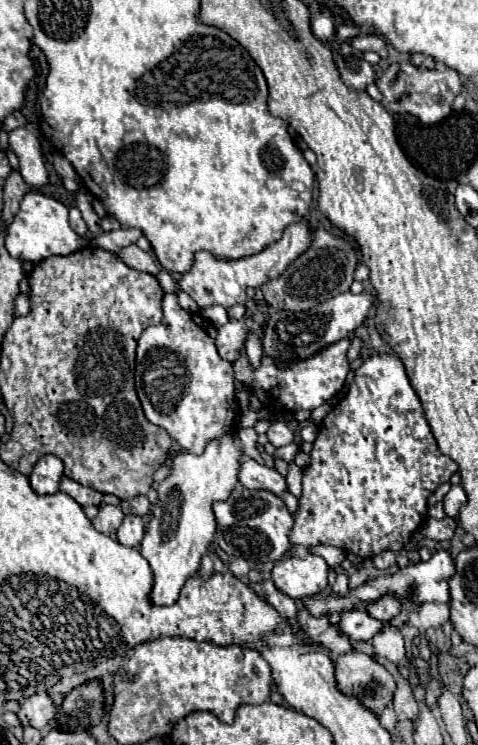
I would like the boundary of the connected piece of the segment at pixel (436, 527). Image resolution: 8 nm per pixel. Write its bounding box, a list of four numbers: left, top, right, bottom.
[420,516,456,540]

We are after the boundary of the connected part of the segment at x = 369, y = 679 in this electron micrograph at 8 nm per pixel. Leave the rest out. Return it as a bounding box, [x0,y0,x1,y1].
[334,652,396,716]

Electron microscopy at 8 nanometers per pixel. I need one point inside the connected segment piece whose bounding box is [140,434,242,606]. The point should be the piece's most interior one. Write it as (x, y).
(183, 524)

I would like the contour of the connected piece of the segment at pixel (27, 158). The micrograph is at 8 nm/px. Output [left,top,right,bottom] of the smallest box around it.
[8,122,48,188]

